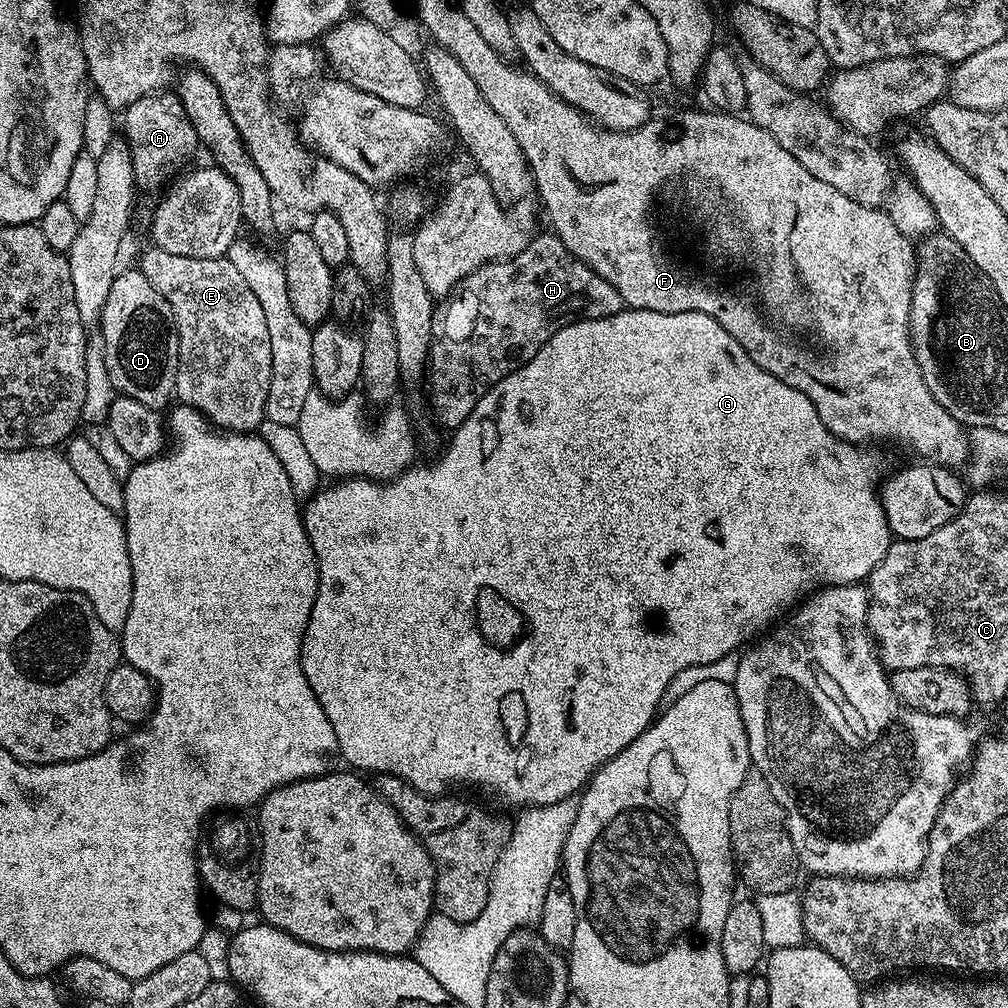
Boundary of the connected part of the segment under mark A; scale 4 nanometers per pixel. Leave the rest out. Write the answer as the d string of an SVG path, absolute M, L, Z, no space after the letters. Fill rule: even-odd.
M168 90L151 92L149 96L138 98L138 102L134 102L129 108L123 109L124 116L124 133L130 156L134 162L134 178L136 179L137 189L144 188L160 188L165 187L164 182L168 175L175 170L179 164L184 164L192 156L192 151L198 148L196 131L190 122L190 118L186 114L186 110L182 106L179 95L168 93Z

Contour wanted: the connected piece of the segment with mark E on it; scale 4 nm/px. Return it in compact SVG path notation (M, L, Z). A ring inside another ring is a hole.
M152 246L139 257L138 271L150 278L150 286L170 302L174 314L178 342L178 374L175 399L198 410L208 423L225 433L252 434L266 417L266 394L270 394L270 334L262 302L254 298L246 278L226 258L182 258L166 254L166 250Z

